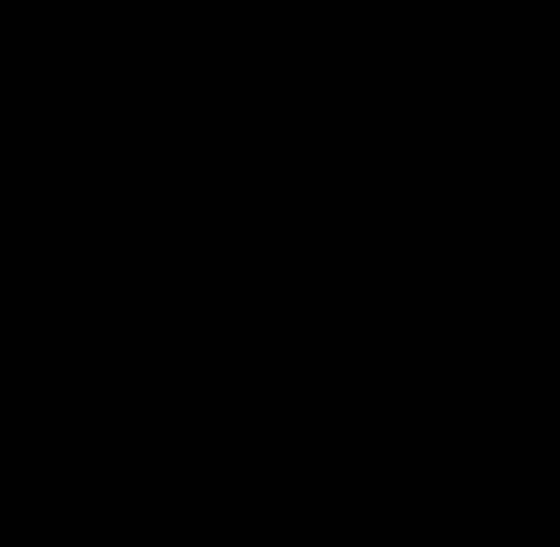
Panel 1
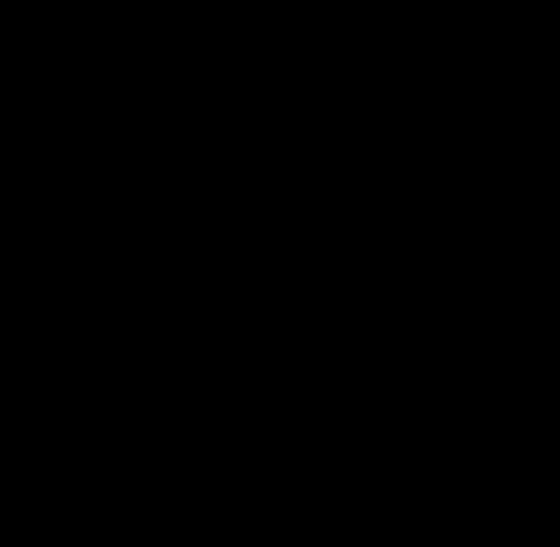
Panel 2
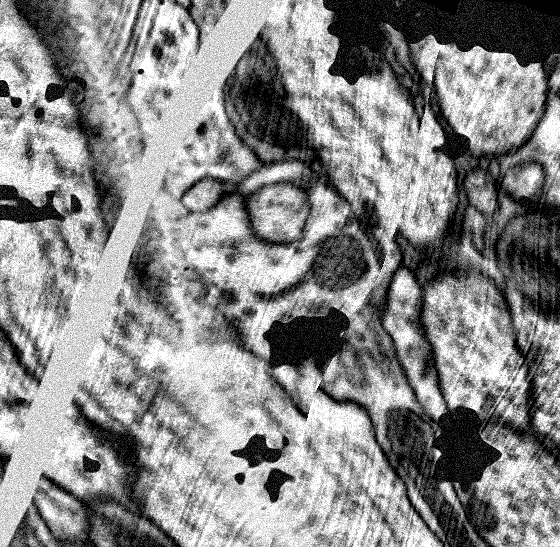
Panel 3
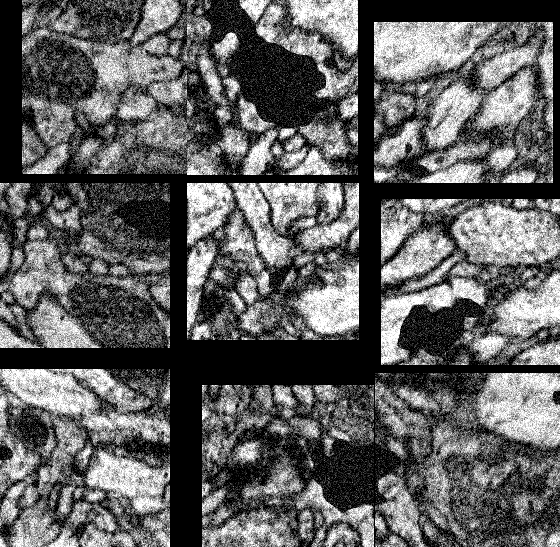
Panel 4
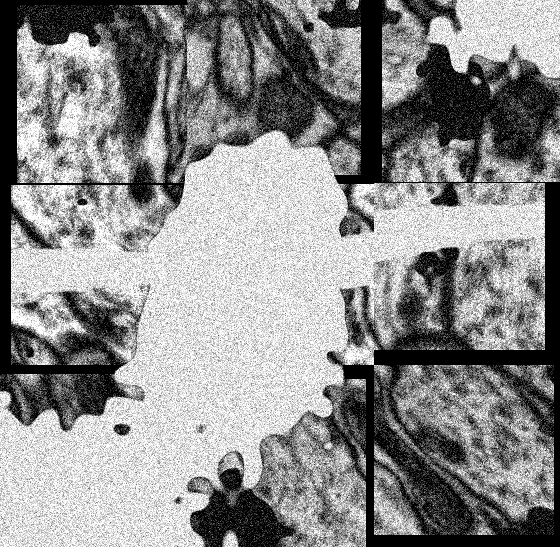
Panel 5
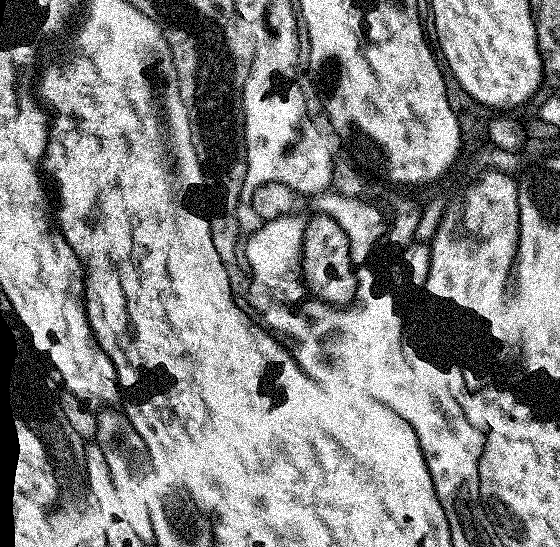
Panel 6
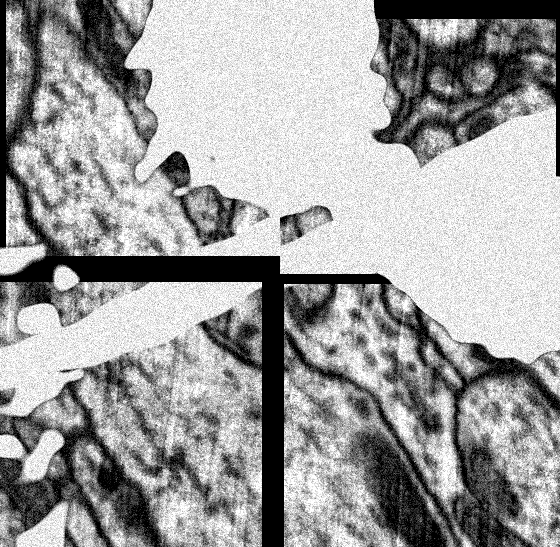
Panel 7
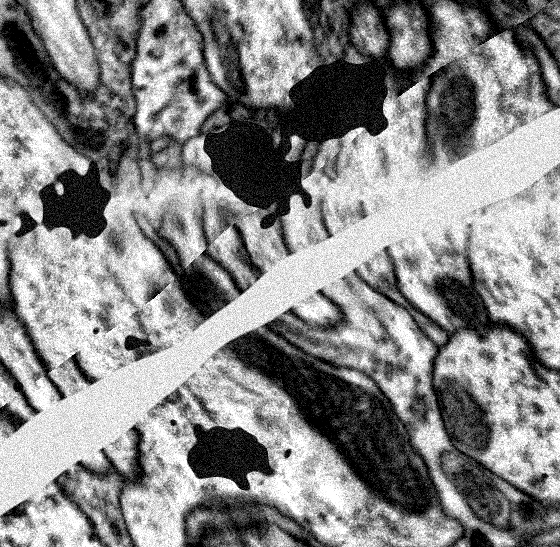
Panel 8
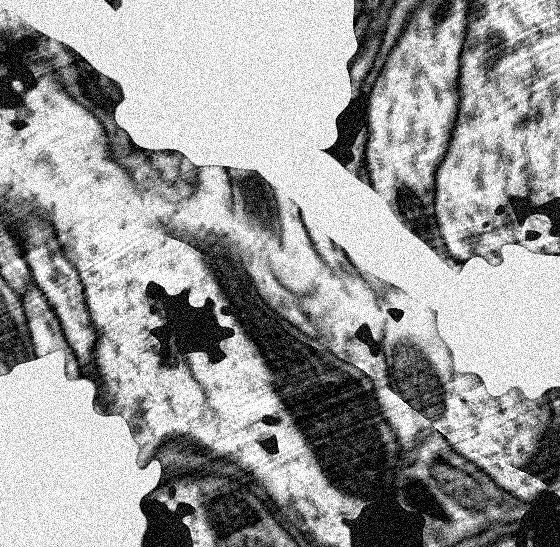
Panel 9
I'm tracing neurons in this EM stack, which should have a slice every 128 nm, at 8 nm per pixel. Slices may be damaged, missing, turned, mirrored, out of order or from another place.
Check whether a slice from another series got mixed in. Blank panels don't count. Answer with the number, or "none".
4

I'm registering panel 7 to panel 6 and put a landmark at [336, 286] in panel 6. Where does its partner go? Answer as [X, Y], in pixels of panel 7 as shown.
[285, 232]

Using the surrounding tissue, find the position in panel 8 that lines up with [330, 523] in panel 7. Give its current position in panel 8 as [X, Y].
[308, 481]

